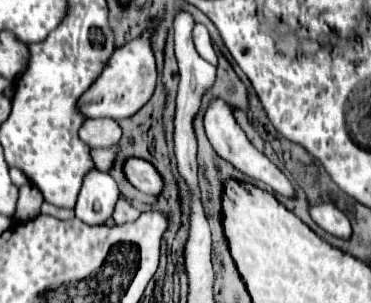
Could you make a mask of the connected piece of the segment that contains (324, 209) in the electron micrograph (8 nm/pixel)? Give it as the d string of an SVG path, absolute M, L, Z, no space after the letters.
M317 204L311 206L313 222L337 238L351 238L351 224L347 216L335 204Z

